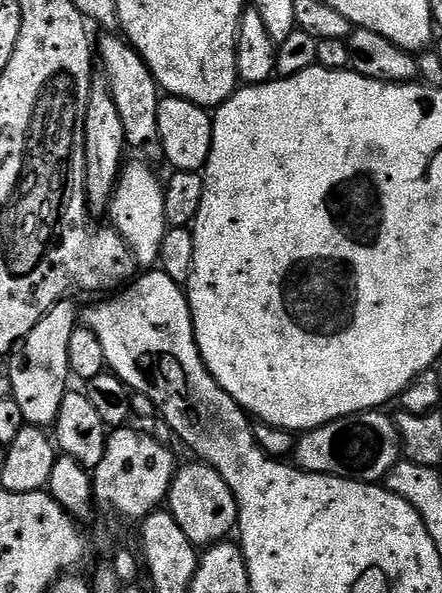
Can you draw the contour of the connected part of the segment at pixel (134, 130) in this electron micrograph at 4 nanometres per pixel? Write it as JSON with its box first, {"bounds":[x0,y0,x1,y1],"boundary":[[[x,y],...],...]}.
{"bounds":[97,35,161,147],"boundary":[[[103,35],[100,36],[100,41],[97,41],[97,61],[103,64],[103,73],[102,76],[105,78],[107,85],[111,88],[111,95],[113,97],[113,103],[117,105],[117,115],[121,117],[121,127],[123,128],[123,139],[124,142],[128,146],[139,144],[139,145],[147,145],[151,144],[152,147],[158,146],[159,144],[159,132],[157,131],[157,123],[155,122],[155,112],[159,110],[159,103],[161,100],[161,90],[158,85],[155,84],[155,78],[151,76],[151,72],[149,71],[149,67],[146,63],[141,59],[141,55],[135,52],[134,49],[131,48],[130,44],[126,40],[123,40],[120,36],[117,35]]]}

